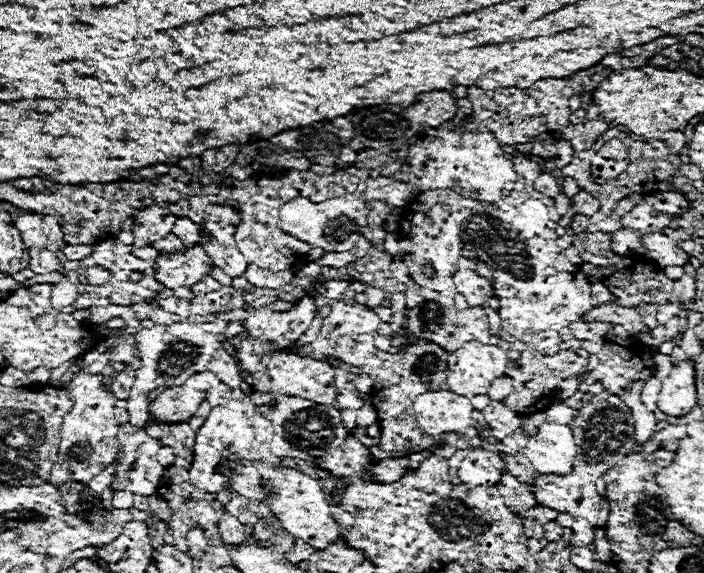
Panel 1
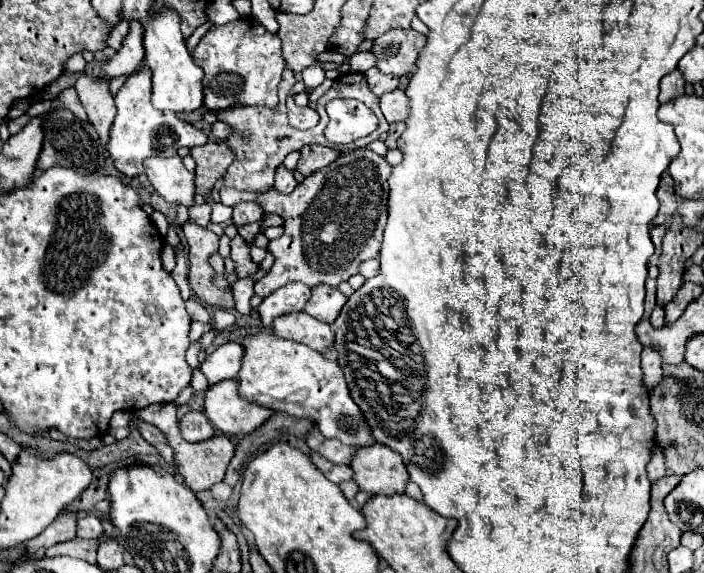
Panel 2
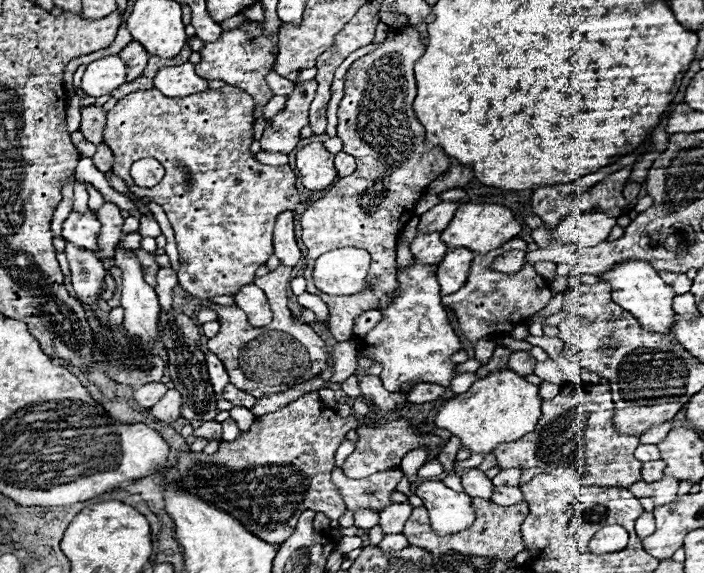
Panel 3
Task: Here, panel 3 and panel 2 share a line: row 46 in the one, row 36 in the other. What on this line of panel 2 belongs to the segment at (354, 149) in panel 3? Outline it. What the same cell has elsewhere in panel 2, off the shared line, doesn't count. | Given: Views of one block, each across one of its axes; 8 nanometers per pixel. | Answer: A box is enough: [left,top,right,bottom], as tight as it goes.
[372,28,426,76]

